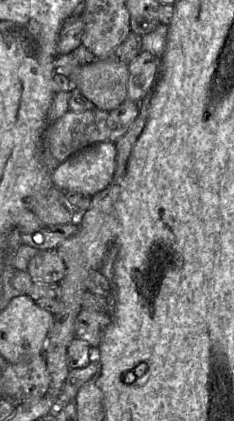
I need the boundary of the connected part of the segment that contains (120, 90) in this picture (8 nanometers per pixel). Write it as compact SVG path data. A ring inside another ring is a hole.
M113 57L80 66L78 89L96 108L112 111L127 98L128 64Z

